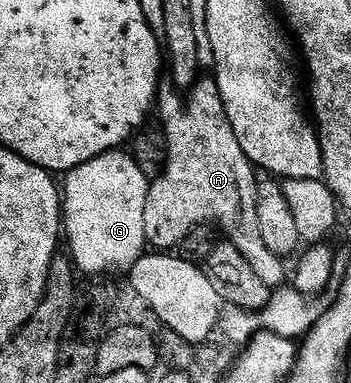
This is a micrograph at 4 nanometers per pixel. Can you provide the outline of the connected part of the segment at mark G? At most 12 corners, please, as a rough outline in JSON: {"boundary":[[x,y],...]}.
{"boundary":[[120,149],[64,178],[63,234],[85,276],[132,271],[151,179]]}

